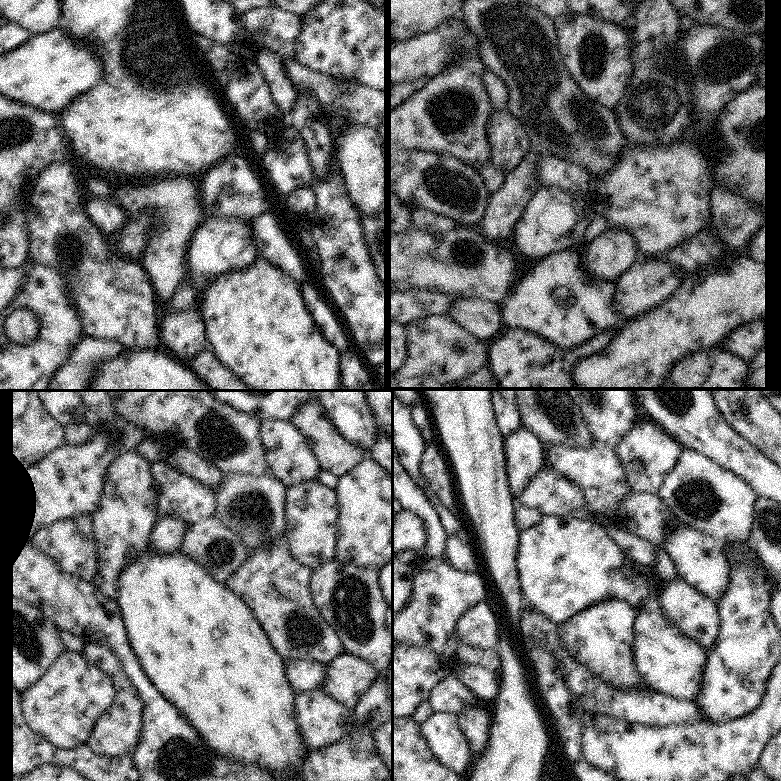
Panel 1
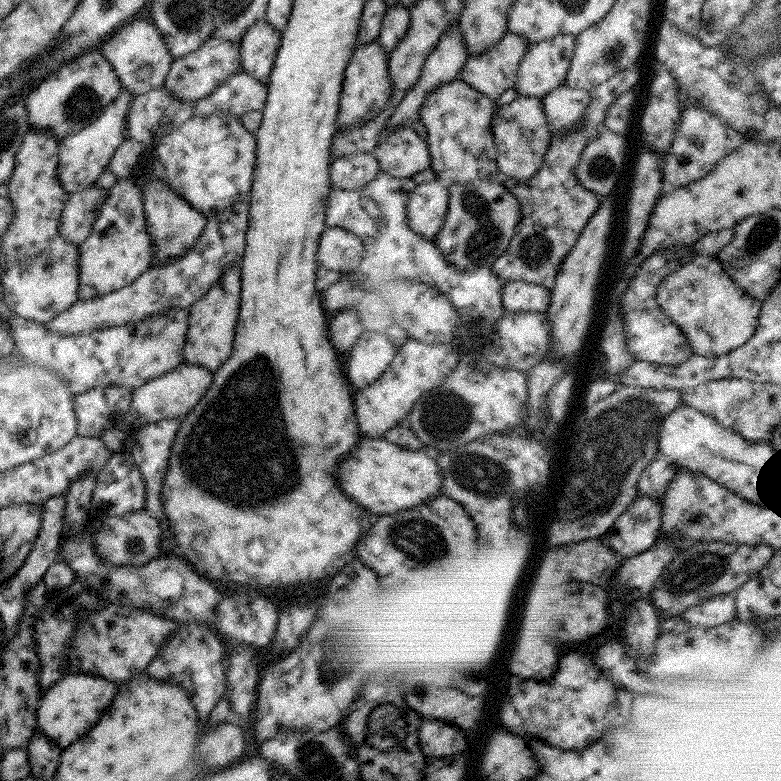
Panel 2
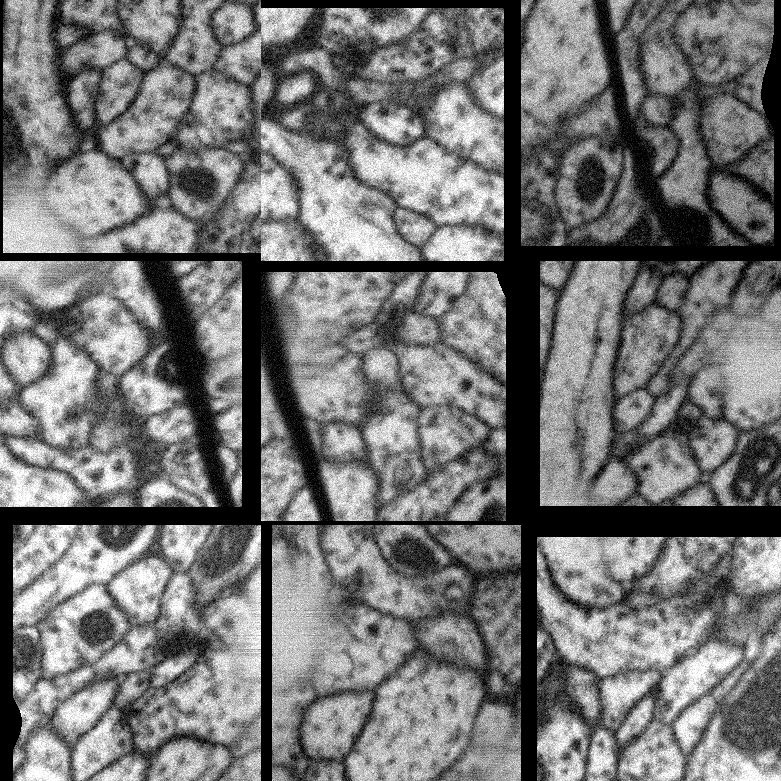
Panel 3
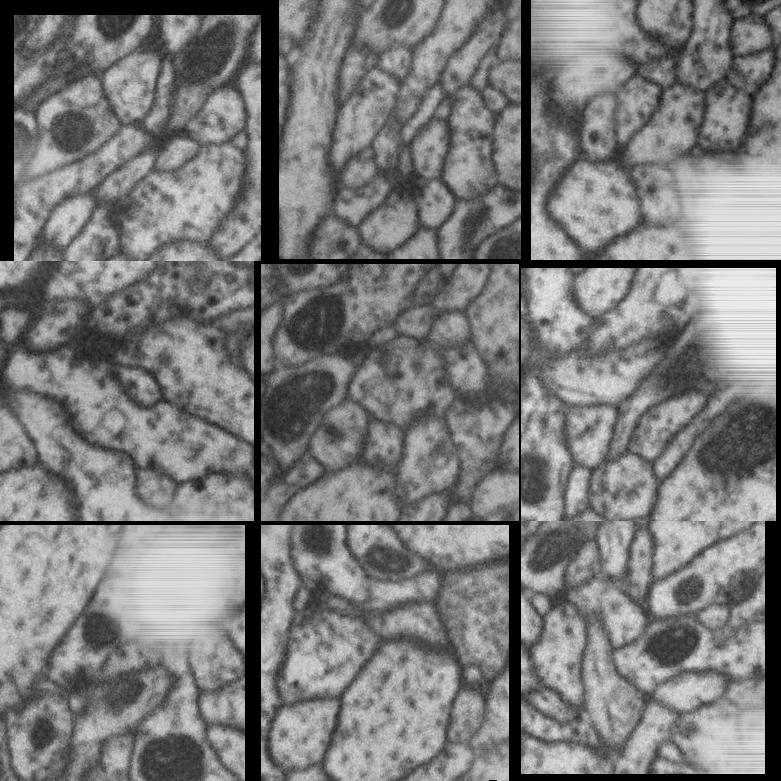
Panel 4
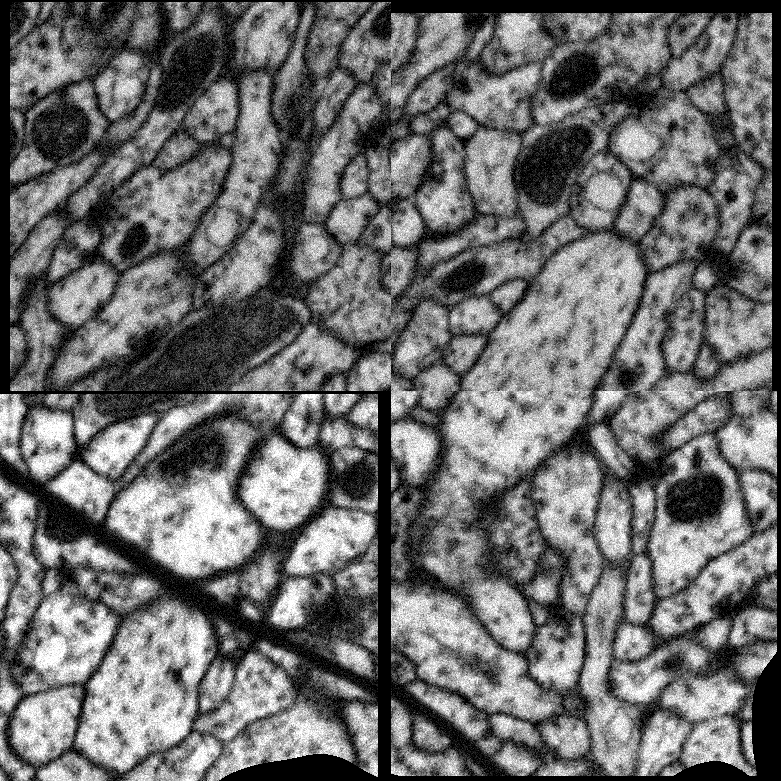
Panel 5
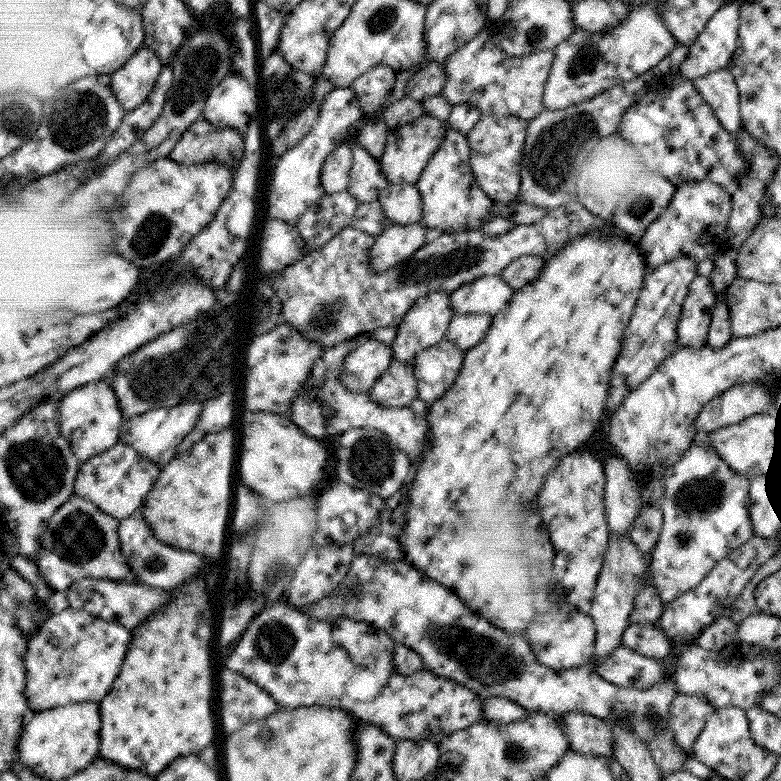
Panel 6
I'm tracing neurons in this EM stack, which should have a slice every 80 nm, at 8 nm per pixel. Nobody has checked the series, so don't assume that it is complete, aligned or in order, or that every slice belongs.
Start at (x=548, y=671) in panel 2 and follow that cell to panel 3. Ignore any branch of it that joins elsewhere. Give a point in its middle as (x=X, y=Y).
(x=29, y=358)

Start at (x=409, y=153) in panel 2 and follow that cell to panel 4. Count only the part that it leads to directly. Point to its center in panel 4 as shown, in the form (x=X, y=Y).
(x=429, y=148)

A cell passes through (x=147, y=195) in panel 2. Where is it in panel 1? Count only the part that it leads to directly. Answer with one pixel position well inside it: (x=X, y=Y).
(x=600, y=637)

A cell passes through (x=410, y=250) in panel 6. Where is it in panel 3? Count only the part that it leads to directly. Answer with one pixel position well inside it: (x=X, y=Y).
(x=151, y=11)

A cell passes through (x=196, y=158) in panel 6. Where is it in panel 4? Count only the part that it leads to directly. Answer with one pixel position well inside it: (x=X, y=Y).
(x=182, y=149)

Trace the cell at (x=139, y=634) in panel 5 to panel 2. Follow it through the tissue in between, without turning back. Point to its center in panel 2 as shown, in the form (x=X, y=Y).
(x=151, y=732)

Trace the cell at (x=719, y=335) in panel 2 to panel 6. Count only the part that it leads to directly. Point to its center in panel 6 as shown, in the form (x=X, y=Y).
(x=755, y=308)

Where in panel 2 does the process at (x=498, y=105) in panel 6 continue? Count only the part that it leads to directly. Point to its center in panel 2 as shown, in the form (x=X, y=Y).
(x=545, y=70)

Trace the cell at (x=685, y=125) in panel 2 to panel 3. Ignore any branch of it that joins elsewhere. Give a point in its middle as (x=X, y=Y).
(x=447, y=433)

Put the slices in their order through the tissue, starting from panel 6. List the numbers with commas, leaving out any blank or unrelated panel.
6, 5, 4, 3, 1, 2

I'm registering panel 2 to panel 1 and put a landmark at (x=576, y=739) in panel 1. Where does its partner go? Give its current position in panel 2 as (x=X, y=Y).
(x=192, y=340)

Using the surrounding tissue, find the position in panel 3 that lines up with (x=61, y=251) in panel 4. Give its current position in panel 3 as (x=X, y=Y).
(x=64, y=761)

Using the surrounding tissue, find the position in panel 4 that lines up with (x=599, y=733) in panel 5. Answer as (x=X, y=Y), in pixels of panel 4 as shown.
(x=600, y=714)

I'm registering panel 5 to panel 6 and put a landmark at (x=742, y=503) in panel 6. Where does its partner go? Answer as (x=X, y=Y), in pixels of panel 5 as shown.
(x=735, y=505)

